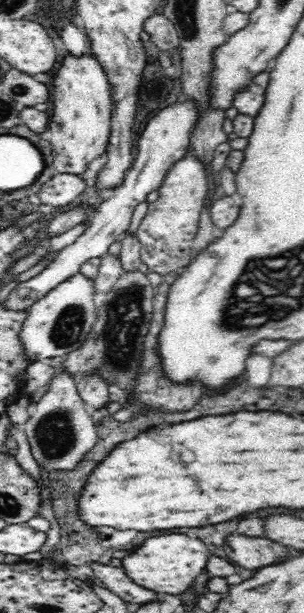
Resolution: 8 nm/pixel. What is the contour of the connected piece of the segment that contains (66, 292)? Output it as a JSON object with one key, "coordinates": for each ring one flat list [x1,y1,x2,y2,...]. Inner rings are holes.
{"coordinates":[[77,272,31,304,28,316,22,324,20,339,32,362,39,358,43,360,48,357,64,357,69,352,84,346,91,336,97,317,95,293,94,279]]}

